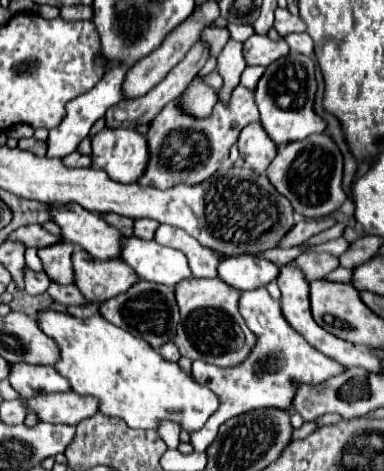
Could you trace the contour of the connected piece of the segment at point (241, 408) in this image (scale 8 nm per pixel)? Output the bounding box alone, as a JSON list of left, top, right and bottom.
[190,288,344,452]

